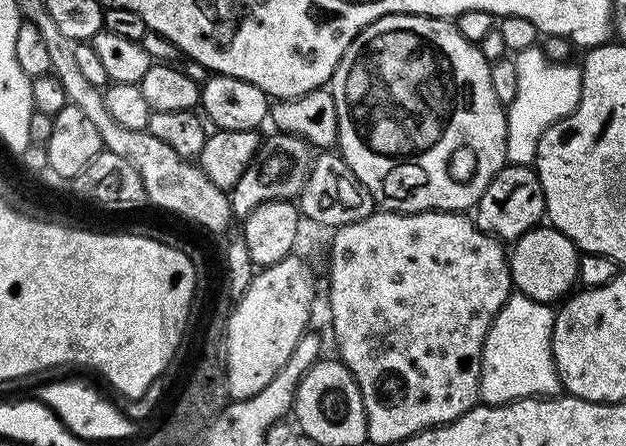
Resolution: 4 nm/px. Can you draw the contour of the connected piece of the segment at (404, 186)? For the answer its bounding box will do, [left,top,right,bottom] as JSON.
[331,16,507,212]

